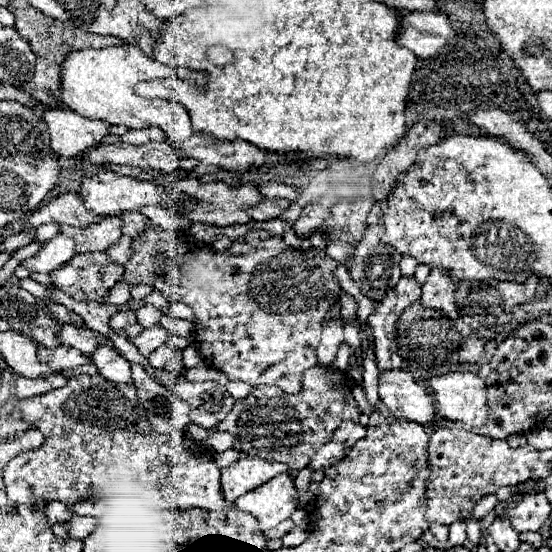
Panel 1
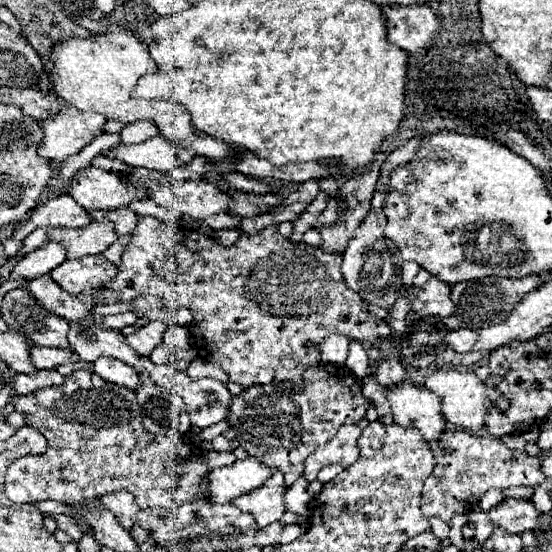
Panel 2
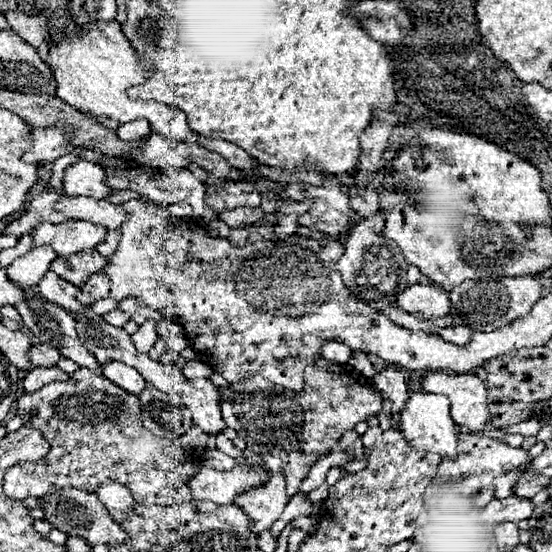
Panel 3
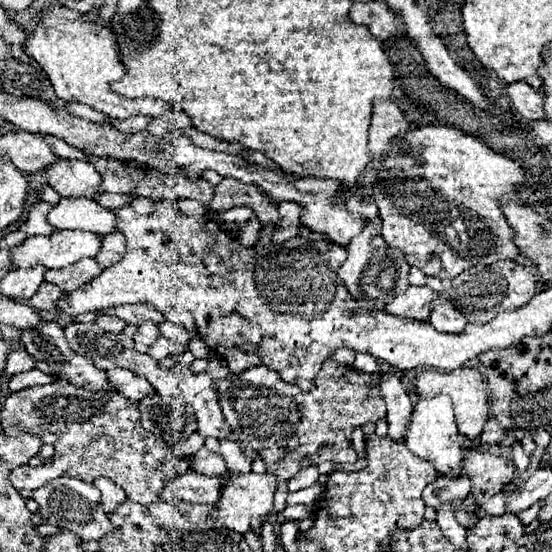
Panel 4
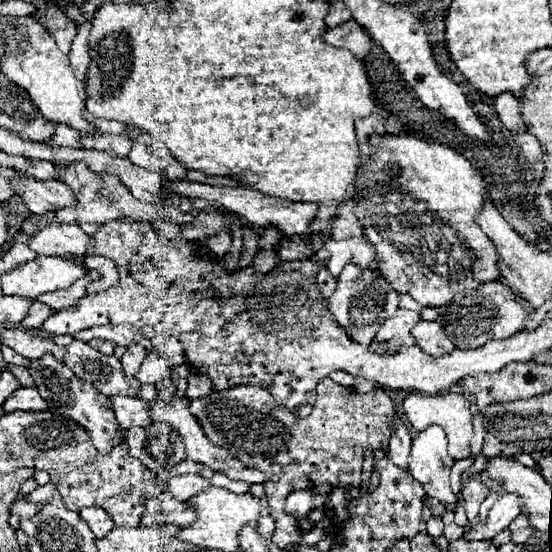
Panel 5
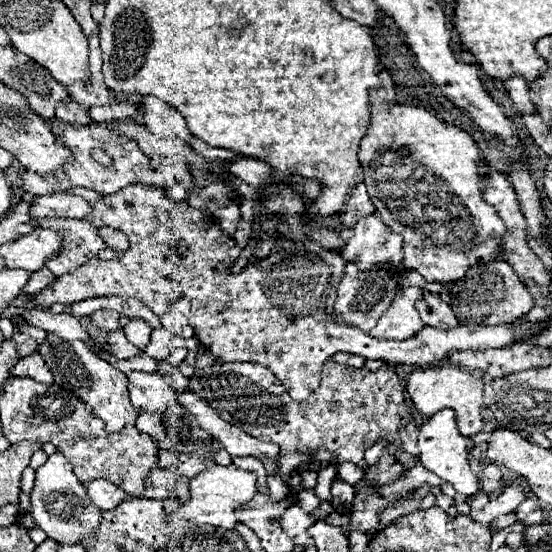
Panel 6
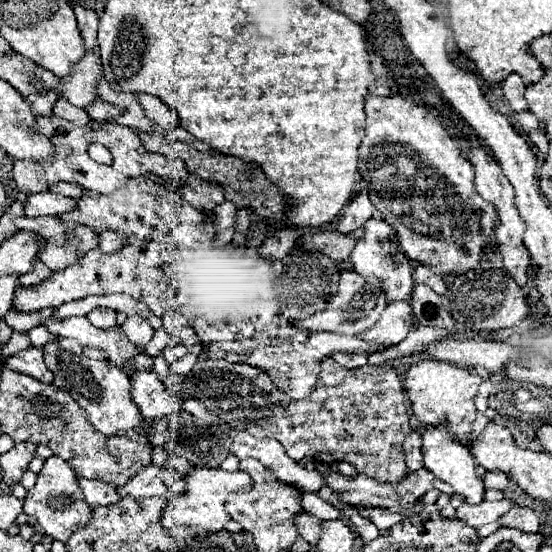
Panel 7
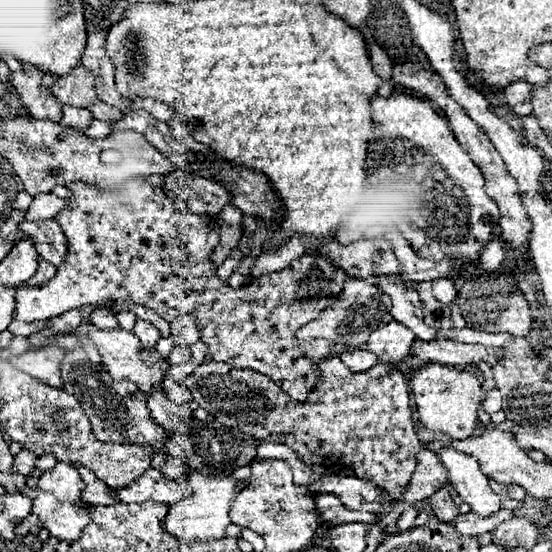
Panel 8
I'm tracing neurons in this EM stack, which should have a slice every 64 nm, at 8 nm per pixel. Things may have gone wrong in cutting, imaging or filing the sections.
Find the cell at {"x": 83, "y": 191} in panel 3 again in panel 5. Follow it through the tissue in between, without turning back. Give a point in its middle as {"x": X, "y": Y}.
{"x": 51, "y": 196}

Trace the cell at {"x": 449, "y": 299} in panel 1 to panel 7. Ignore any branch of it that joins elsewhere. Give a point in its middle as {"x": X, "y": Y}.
{"x": 398, "y": 321}

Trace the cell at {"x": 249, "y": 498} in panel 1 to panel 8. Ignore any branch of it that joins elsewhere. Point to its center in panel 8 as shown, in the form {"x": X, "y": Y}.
{"x": 206, "y": 516}

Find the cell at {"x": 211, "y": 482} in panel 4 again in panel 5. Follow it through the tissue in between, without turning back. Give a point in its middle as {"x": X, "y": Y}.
{"x": 162, "y": 510}

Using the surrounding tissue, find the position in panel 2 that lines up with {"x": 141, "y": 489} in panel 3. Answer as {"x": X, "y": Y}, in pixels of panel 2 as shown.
{"x": 138, "y": 490}

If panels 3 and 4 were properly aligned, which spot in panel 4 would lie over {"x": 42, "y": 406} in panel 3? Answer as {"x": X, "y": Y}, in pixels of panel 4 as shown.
{"x": 32, "y": 409}

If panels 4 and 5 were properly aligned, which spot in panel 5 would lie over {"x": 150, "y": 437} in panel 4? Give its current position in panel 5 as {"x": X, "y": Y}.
{"x": 137, "y": 462}

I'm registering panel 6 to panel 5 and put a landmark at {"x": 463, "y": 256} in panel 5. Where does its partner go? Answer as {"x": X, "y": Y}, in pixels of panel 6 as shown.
{"x": 475, "y": 235}

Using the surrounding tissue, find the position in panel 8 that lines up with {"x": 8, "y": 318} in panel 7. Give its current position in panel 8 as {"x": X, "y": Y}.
{"x": 17, "y": 323}

